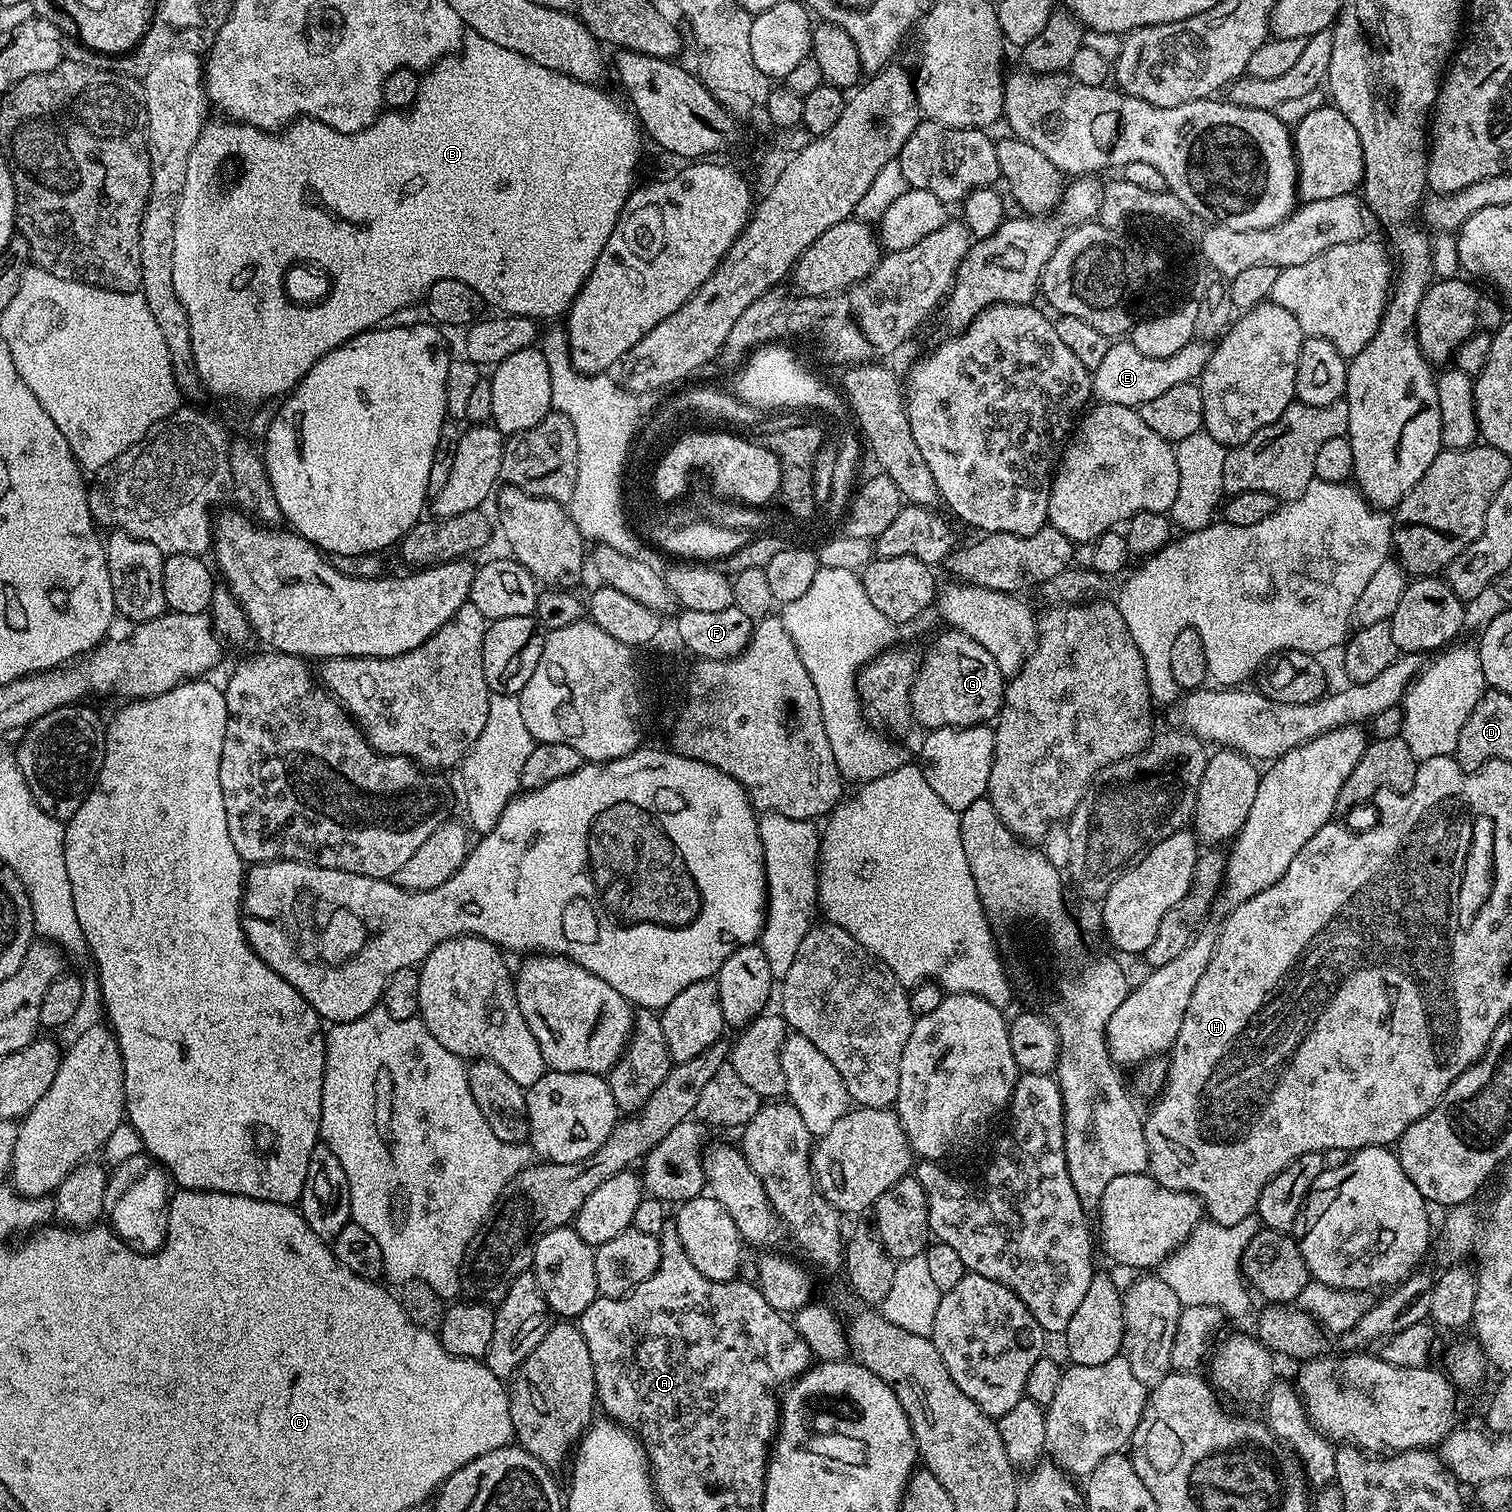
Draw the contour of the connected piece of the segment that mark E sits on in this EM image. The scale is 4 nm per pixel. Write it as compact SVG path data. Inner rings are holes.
M1193 339L1182 350L1167 358L1149 358L1139 352L1131 342L1112 342L1106 350L1106 358L1092 372L1092 394L1101 404L1117 404L1140 409L1146 402L1166 394L1173 386L1182 386L1199 381L1206 362L1210 362L1213 345Z

